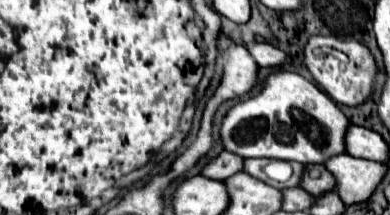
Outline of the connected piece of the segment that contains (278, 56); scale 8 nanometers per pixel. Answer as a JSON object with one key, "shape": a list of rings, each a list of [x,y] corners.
{"shape":[[[253,40],[253,42],[247,42],[243,46],[249,50],[249,54],[255,58],[255,62],[259,66],[275,68],[275,66],[279,66],[279,64],[285,62],[285,52],[281,52],[279,48],[267,44],[267,42],[255,42]]]}

